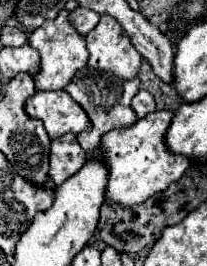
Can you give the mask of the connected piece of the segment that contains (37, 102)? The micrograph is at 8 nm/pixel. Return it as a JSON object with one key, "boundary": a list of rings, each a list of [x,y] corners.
{"boundary":[[[63,90],[55,92],[35,92],[25,106],[27,116],[37,118],[45,124],[49,138],[55,140],[67,132],[79,134],[91,128],[91,122],[83,108],[71,100]]]}

